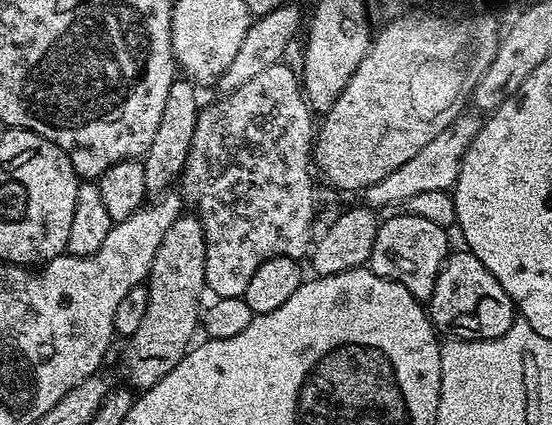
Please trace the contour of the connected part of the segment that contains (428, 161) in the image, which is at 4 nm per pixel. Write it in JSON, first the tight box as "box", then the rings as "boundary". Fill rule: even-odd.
{"box":[360,115,480,211],"boundary":[[[460,115],[452,124],[444,127],[444,131],[440,131],[440,135],[432,139],[432,143],[424,146],[413,159],[408,159],[408,163],[396,167],[392,175],[384,175],[384,179],[372,183],[372,187],[361,190],[360,197],[363,197],[361,200],[373,210],[382,211],[389,205],[400,204],[401,201],[402,204],[409,203],[416,195],[424,195],[424,191],[453,190],[460,171],[462,156],[468,151],[472,141],[476,139],[480,126],[479,118],[466,116]]]}

